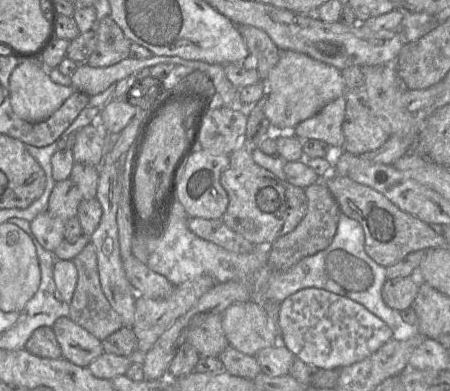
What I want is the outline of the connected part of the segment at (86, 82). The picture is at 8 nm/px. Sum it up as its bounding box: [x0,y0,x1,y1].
[71,56,183,96]

